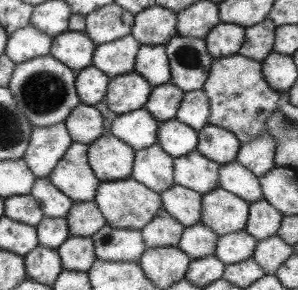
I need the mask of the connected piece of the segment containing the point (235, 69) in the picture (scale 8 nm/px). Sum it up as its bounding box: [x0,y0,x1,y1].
[202,53,279,145]

